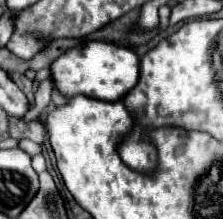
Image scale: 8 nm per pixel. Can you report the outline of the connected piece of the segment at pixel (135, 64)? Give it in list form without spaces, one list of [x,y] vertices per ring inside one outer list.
[[[87,40],[79,46],[65,50],[55,62],[49,66],[53,86],[65,96],[89,96],[97,100],[115,102],[121,100],[139,80],[139,58],[133,50],[125,46],[115,46],[107,42]]]

